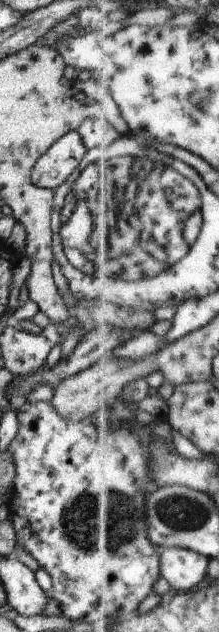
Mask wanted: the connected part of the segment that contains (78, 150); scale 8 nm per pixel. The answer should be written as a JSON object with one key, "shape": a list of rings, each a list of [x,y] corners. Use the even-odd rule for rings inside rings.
{"shape":[[[77,131],[63,134],[34,163],[30,180],[37,187],[53,191],[62,182],[70,180],[69,174],[76,172],[76,166],[81,164],[85,152],[86,148]]]}

